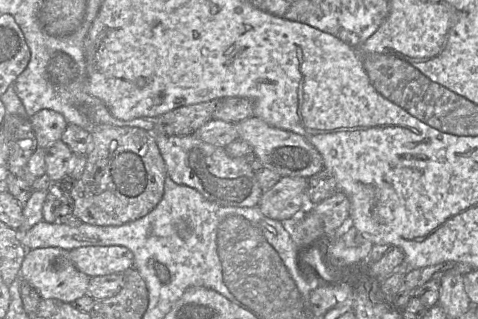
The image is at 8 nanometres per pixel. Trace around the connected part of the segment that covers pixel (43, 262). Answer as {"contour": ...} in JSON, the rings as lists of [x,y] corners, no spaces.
{"contour":[[[55,247],[27,250],[21,264],[19,278],[31,285],[41,299],[54,299],[63,303],[71,303],[86,295],[90,279],[73,265],[69,251]]]}

